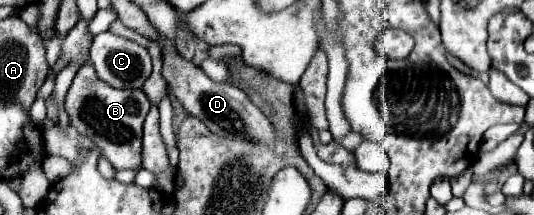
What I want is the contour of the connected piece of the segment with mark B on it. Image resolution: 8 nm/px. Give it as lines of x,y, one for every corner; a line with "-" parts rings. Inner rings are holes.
86,62
64,100
66,114
70,116
70,124
82,134
94,140
94,146
100,148
102,156
114,168
140,168
140,150
142,150
142,124
150,110
150,100
142,90
118,90
110,84
102,82
96,76
96,70
90,62

